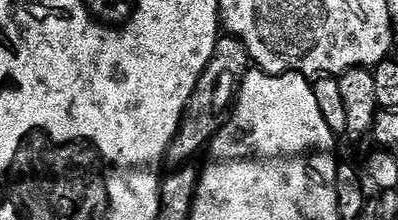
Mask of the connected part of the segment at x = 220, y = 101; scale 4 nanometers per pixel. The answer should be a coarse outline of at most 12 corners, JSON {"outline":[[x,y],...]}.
{"outline":[[229,34],[216,50],[166,152],[182,166],[226,124],[252,61]]}

